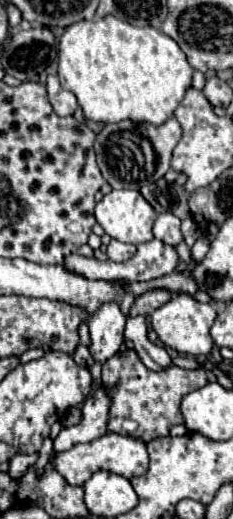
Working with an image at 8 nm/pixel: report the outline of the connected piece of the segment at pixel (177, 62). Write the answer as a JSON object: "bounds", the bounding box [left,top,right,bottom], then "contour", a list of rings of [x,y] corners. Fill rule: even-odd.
{"bounds":[58,16,192,126],"contour":[[[110,16],[82,20],[70,24],[58,44],[58,78],[64,90],[70,90],[84,110],[84,116],[94,122],[150,122],[154,126],[164,124],[184,98],[184,92],[192,82],[192,66],[180,46],[154,26],[130,26],[128,22]]]}

